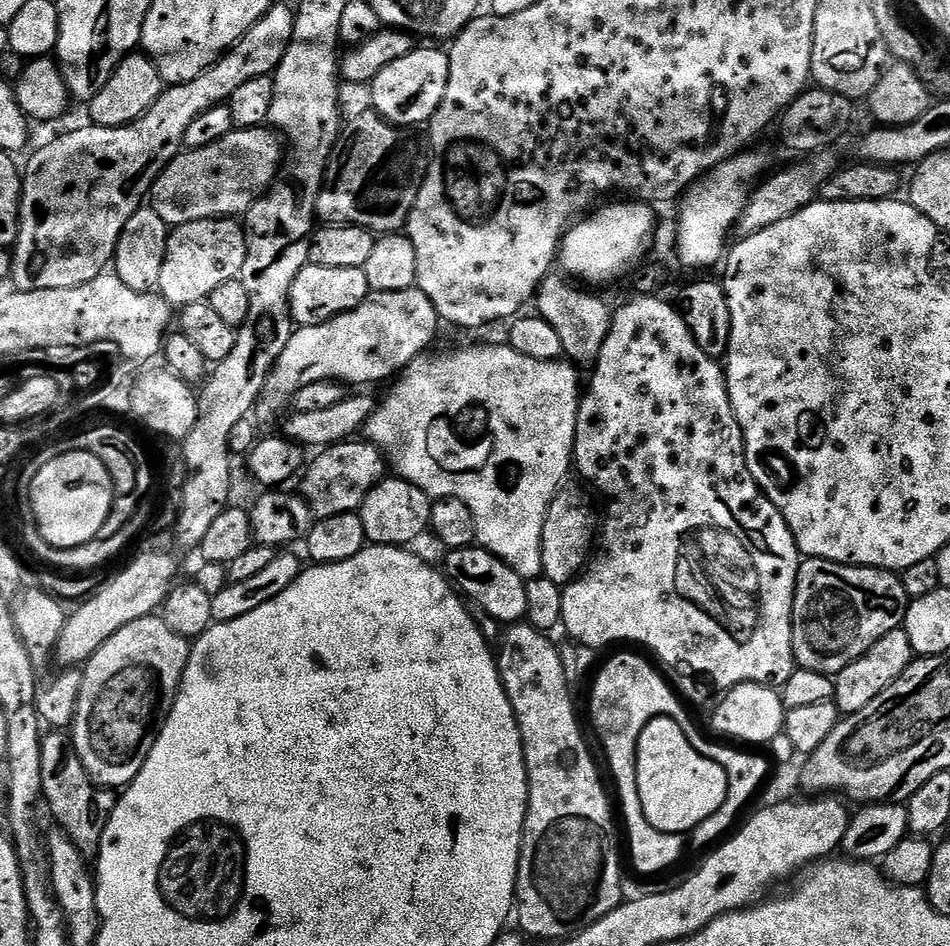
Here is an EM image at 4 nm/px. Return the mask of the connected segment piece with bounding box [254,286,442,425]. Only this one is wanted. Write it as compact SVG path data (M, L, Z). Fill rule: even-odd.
M420 288L369 291L368 297L354 306L354 310L338 314L330 318L330 322L297 327L293 331L290 342L286 342L286 350L278 354L278 362L274 362L266 386L256 402L255 419L261 425L272 424L276 419L279 421L289 411L292 395L302 390L302 386L310 386L310 382L338 380L351 386L391 381L427 353L424 351L431 346L440 327L442 321L434 302L430 302Z

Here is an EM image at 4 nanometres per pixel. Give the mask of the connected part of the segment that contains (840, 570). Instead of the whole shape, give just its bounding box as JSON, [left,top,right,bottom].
[792,559,909,674]

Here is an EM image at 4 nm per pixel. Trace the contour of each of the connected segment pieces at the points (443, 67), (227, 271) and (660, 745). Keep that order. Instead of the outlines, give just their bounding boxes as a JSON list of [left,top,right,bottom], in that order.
[[371,46,450,126],[159,219,246,306],[636,716,728,834]]

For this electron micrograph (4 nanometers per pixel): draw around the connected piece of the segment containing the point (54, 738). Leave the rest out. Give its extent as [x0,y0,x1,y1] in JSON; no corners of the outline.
[41,730,118,858]

